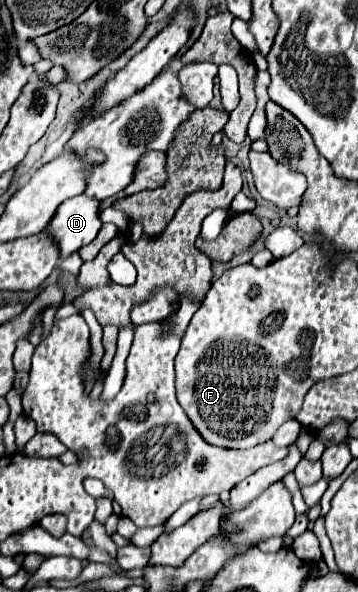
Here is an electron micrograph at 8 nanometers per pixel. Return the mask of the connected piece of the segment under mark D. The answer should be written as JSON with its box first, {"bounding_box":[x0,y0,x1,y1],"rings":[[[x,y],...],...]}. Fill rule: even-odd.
{"bounding_box":[44,195,102,259],"rings":[[[86,195],[66,199],[58,207],[54,219],[46,225],[44,233],[48,233],[56,241],[60,259],[66,259],[70,253],[94,241],[102,227],[98,213],[98,201],[88,199]]]}

